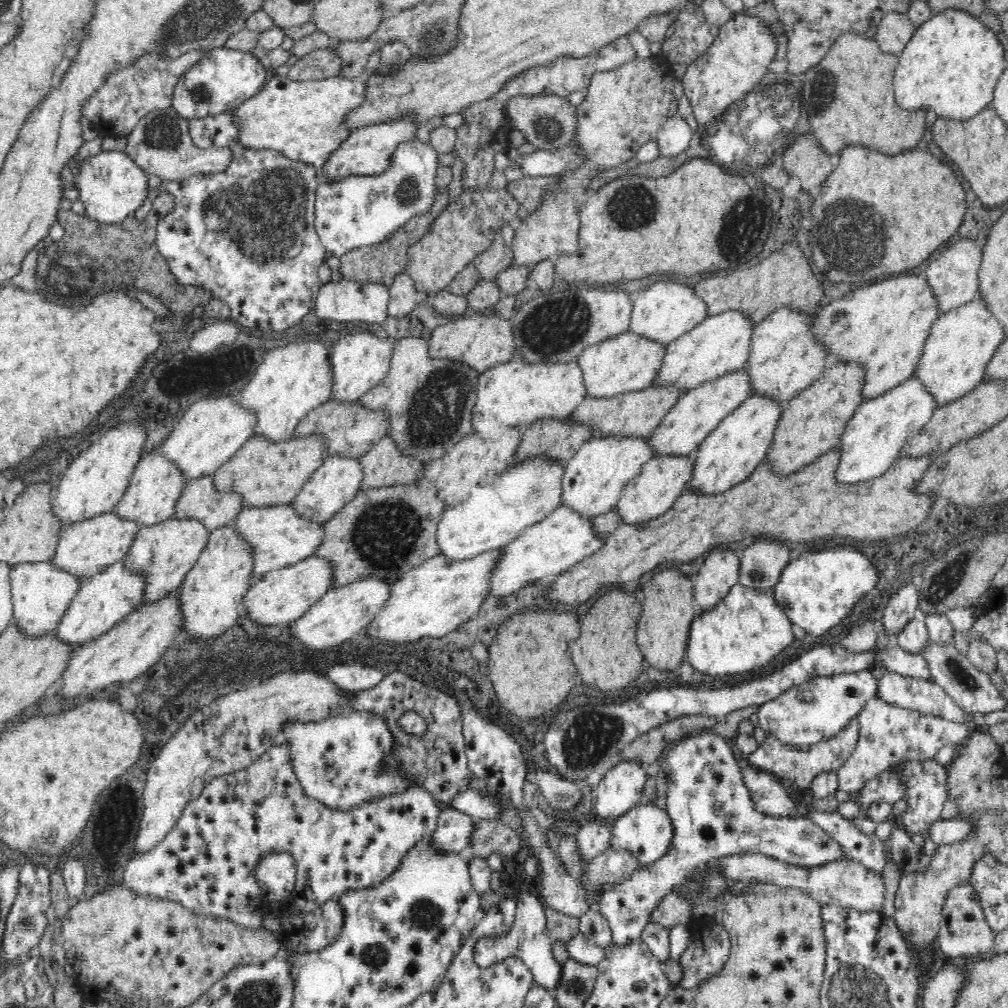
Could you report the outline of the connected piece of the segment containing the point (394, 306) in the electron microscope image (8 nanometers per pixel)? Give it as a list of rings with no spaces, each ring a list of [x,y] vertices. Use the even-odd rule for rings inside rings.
[[[405,270],[396,273],[389,287],[387,314],[394,318],[408,316],[416,305],[416,285]]]

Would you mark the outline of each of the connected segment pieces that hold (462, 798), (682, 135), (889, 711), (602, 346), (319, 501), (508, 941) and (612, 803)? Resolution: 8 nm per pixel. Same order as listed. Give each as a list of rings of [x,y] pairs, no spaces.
[[[470,788],[466,792],[456,794],[450,806],[472,816],[476,822],[479,819],[498,819],[497,812],[504,812],[500,806],[500,798],[498,798],[498,809],[496,809],[495,803],[491,801],[490,797],[483,797],[482,794]]]
[[[680,113],[667,118],[658,131],[654,144],[662,155],[678,155],[693,138],[686,117]]]
[[[877,692],[876,696],[871,698],[859,712],[858,721],[860,721],[860,736],[858,736],[857,748],[837,770],[837,790],[846,792],[851,800],[854,801],[854,804],[858,804],[858,806],[860,806],[860,796],[862,796],[862,788],[866,786],[866,782],[870,782],[878,773],[886,770],[891,764],[904,762],[904,760],[926,762],[926,760],[933,759],[944,746],[958,746],[958,744],[962,744],[964,740],[970,738],[972,731],[976,730],[976,728],[967,723],[948,721],[946,717],[921,713],[918,710],[888,703]]]
[[[626,331],[586,347],[578,357],[578,361],[580,361],[582,373],[584,373],[584,383],[586,383],[588,395],[609,397],[616,393],[654,385],[654,380],[660,374],[660,368],[664,366],[667,346],[668,344],[664,344],[662,341],[648,339],[646,335],[640,335],[636,331]]]
[[[339,454],[327,456],[322,466],[302,486],[302,490],[294,500],[294,504],[299,508],[300,515],[310,517],[314,521],[326,522],[342,506],[352,501],[359,494],[364,476],[365,468],[363,468],[360,458],[339,456]]]
[[[518,892],[516,896],[516,918],[511,932],[502,939],[482,939],[477,943],[475,961],[480,967],[502,962],[508,956],[518,956],[532,971],[534,982],[538,982],[543,988],[551,992],[556,988],[560,980],[561,965],[553,956],[553,942],[546,929],[545,905],[540,896],[531,892]]]
[[[620,759],[614,763],[597,784],[594,790],[595,808],[598,819],[614,822],[622,813],[628,812],[637,804],[643,802],[642,788],[646,784],[646,766],[642,765],[638,759]]]

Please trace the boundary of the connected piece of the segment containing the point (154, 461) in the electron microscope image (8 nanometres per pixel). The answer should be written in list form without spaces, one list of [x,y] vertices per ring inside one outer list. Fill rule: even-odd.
[[[160,449],[150,452],[150,454],[142,454],[134,473],[130,477],[122,501],[115,507],[116,511],[122,517],[136,519],[138,523],[144,525],[174,515],[178,500],[183,494],[183,488],[187,481],[184,473],[181,466],[177,462],[169,460]]]

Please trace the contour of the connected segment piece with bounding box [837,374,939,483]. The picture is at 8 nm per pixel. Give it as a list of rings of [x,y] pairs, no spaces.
[[[916,374],[888,392],[866,399],[846,424],[838,446],[843,452],[841,468],[837,471],[838,481],[857,483],[884,475],[902,454],[906,442],[924,427],[938,407],[938,399]]]

